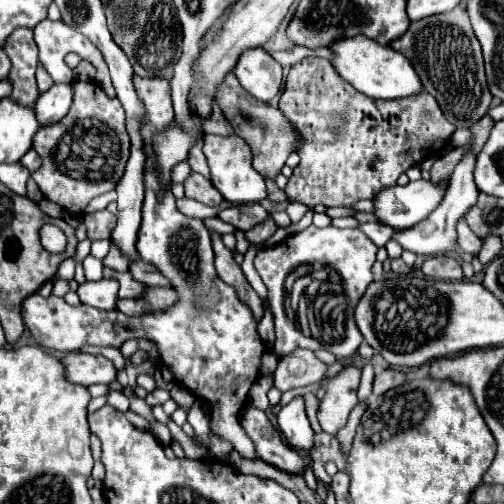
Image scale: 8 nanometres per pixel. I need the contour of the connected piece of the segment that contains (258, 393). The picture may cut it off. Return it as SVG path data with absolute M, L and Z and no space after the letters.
M261 376L253 383L254 386L252 386L249 392L249 404L262 411L266 411L270 408L267 393L273 387L273 376Z

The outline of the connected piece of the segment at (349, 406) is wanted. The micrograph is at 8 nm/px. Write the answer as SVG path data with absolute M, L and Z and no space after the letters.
M344 367L338 375L322 381L326 397L320 403L318 421L326 433L336 433L346 425L350 411L358 405L358 385L362 371L358 367Z

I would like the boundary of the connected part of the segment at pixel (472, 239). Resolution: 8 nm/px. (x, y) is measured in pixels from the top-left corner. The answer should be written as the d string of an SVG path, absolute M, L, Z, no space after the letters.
M464 217L458 221L456 229L458 229L458 245L460 245L460 249L464 253L478 253L480 251L480 241L478 241L476 235L472 235L472 231L468 229L468 223L466 223Z

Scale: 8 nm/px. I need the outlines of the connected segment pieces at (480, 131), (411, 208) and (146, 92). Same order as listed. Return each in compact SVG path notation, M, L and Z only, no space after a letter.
M484 115L484 117L472 127L472 133L476 133L476 143L472 145L472 149L474 149L476 153L478 153L480 147L484 147L484 143L488 141L488 135L490 135L492 127L494 127L494 119L492 119L490 115Z
M426 179L410 181L406 187L388 187L374 195L374 215L396 229L412 227L426 219L444 199L450 179L442 179L438 185Z
M134 75L134 87L144 103L146 117L158 133L164 133L168 125L174 121L172 101L170 101L170 83L166 79L146 79Z

